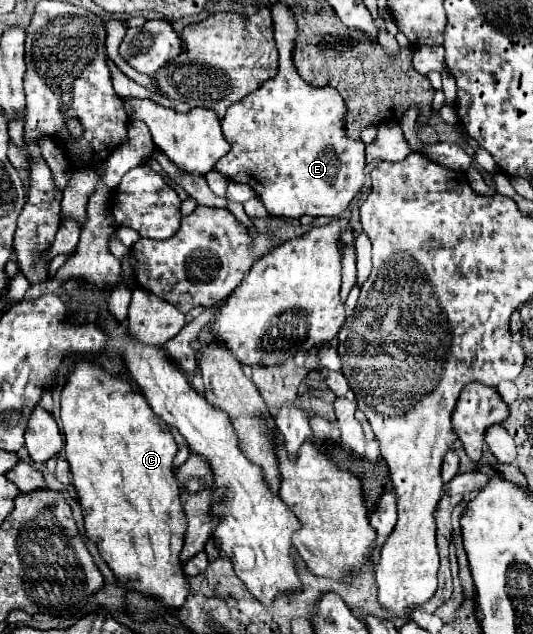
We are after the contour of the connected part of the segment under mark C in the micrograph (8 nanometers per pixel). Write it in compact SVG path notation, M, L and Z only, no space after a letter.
M83 359L77 361L75 367L71 369L71 373L67 375L67 385L61 391L61 421L63 421L63 433L65 433L65 453L67 453L67 461L71 465L71 473L73 473L73 485L79 497L79 505L83 511L83 531L85 535L97 545L99 555L103 557L103 561L109 565L109 569L115 573L117 577L117 585L129 591L139 591L143 595L153 597L157 603L161 603L167 613L177 613L179 607L185 603L187 595L189 595L189 581L183 575L183 563L179 559L179 553L183 549L183 537L187 533L187 519L185 519L185 509L181 503L181 491L179 491L179 483L175 479L175 465L173 459L177 455L177 443L169 431L169 425L163 423L163 419L159 419L159 415L153 413L153 409L149 407L145 395L131 387L131 383L127 379L117 379L109 373L105 373L101 367L97 367L95 363Z

